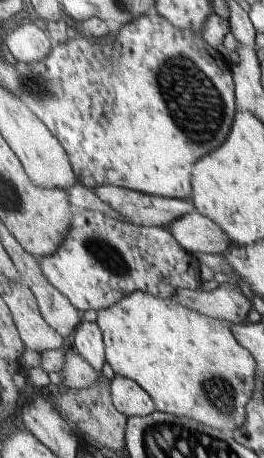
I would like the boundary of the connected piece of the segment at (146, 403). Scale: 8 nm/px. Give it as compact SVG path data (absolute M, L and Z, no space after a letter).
M115 374L110 388L116 407L129 418L149 416L157 410L152 396L137 381L124 374Z

